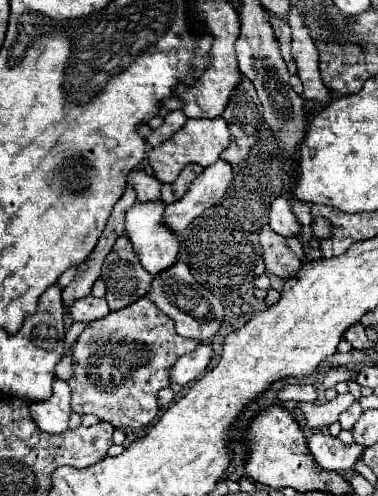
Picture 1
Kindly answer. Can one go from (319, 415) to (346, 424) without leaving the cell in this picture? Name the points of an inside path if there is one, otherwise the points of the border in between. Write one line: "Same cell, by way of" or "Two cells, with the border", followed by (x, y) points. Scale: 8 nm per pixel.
Two cells, with the border (338, 421), (339, 416), (346, 409), (349, 409), (353, 402), (357, 401)

